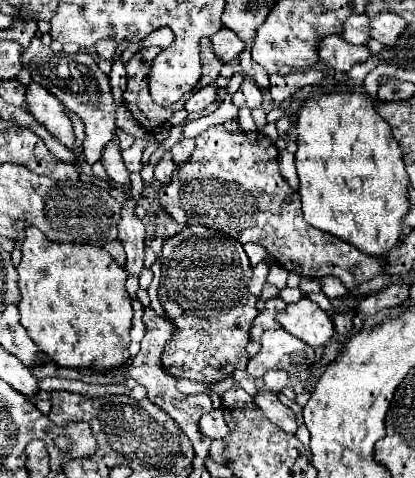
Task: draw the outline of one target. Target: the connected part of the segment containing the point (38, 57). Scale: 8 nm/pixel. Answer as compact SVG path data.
M33 37L29 47L21 51L21 63L23 69L27 69L35 83L43 85L49 93L53 93L69 111L75 111L81 121L85 121L85 141L83 141L83 155L89 165L101 159L101 151L105 149L105 143L117 139L115 129L115 103L109 87L109 79L105 73L97 67L93 57L89 53L53 53L51 47L43 45L39 37Z

